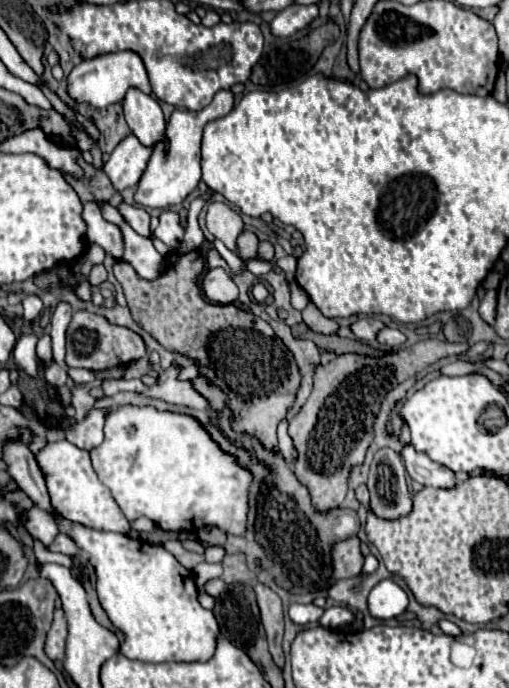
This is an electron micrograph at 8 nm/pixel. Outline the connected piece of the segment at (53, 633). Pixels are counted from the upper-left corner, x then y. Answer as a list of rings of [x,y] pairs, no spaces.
[[[55,609],[51,631],[47,633],[45,653],[51,659],[63,659],[65,657],[65,639],[67,639],[67,621],[61,609]]]

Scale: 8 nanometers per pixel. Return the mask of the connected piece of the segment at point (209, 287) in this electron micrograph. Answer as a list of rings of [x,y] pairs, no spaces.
[[[223,269],[207,271],[201,281],[201,291],[211,303],[217,303],[217,305],[235,303],[239,297],[237,285],[231,281],[231,277]]]

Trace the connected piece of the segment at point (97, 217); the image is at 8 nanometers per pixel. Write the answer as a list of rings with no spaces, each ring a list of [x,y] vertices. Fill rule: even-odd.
[[[93,201],[83,204],[82,217],[87,221],[87,239],[105,249],[107,255],[121,259],[123,255],[123,235],[121,229],[103,219],[99,207]]]

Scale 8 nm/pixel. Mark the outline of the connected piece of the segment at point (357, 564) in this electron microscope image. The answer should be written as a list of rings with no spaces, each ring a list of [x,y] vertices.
[[[347,539],[333,547],[333,575],[335,579],[347,579],[361,575],[363,555],[359,551],[359,539]]]

